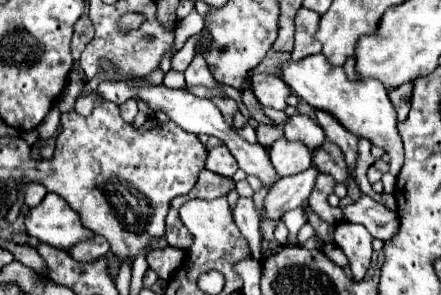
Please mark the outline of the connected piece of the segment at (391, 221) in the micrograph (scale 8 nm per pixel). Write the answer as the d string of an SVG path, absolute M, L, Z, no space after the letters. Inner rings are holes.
M362 196L354 204L348 204L342 212L344 212L344 220L364 224L368 232L382 242L394 238L400 226L400 218L396 216L394 210L388 210L386 206L378 204L368 196Z

